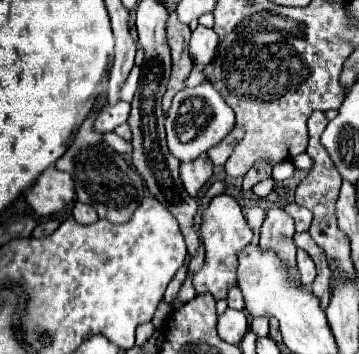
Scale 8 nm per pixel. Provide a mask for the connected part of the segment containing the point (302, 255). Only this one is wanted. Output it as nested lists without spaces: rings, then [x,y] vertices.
[[[297,250],[297,270],[299,270],[301,282],[305,286],[313,284],[313,280],[315,280],[315,264],[313,264],[311,256],[305,250]]]

